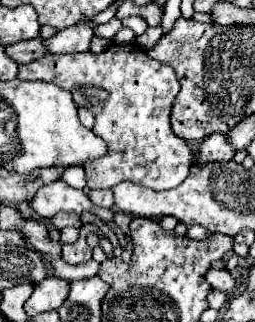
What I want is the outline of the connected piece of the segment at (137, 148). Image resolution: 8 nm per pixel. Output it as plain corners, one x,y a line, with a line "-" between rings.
112,43
104,53
68,53
68,55
46,55
28,65
18,65
18,79
24,81
46,81
54,83
72,93
74,103
78,107
86,107
94,113
94,133
108,143
108,155
94,159
84,165
88,187
90,189
112,189
122,181
132,181
150,189
172,189
178,187
190,173
192,153
184,139
176,137
170,129
170,109
172,99
176,99
180,83
172,67
148,59
146,51
142,51
136,43
116,45

